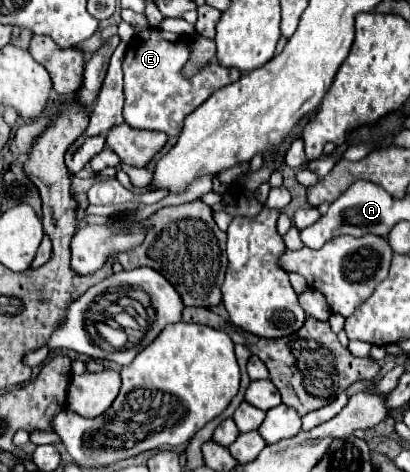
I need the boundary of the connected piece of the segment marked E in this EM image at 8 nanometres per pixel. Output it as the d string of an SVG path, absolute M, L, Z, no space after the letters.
M145 29L137 33L125 53L125 123L135 129L163 131L169 137L177 137L183 129L183 121L191 115L209 95L241 77L239 69L227 69L217 61L201 67L193 77L183 75L183 65L189 61L191 45L175 33L163 33L161 29Z

